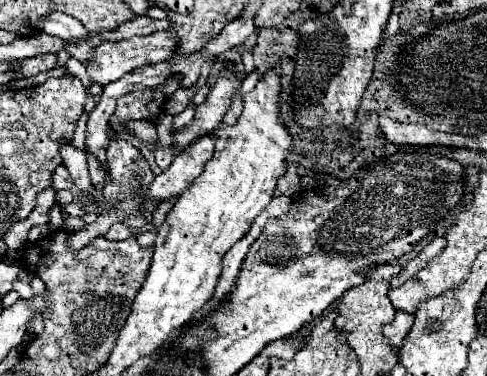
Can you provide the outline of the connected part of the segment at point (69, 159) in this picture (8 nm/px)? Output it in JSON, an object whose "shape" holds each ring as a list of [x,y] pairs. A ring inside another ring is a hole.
{"shape":[[[71,144],[69,146],[61,146],[61,156],[63,156],[63,164],[67,166],[75,186],[79,188],[79,192],[91,194],[95,188],[89,180],[89,172],[87,172],[87,162],[85,162],[85,154],[75,150]]]}

